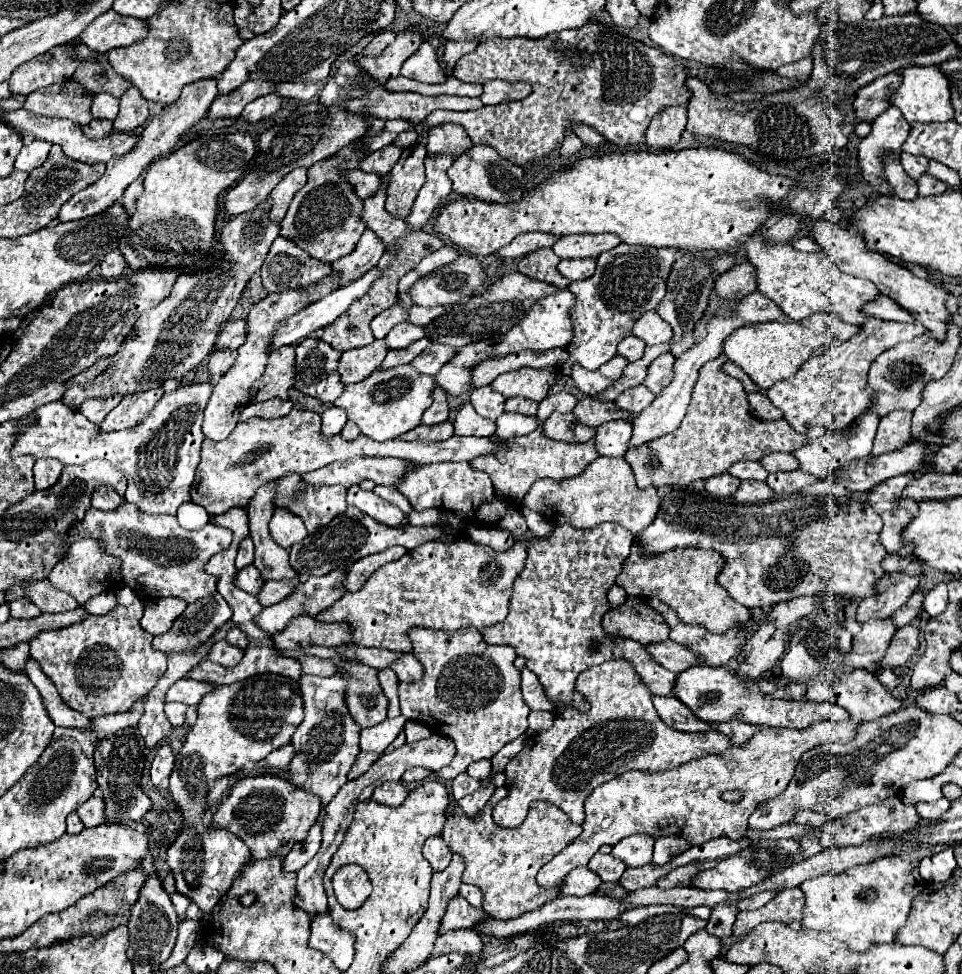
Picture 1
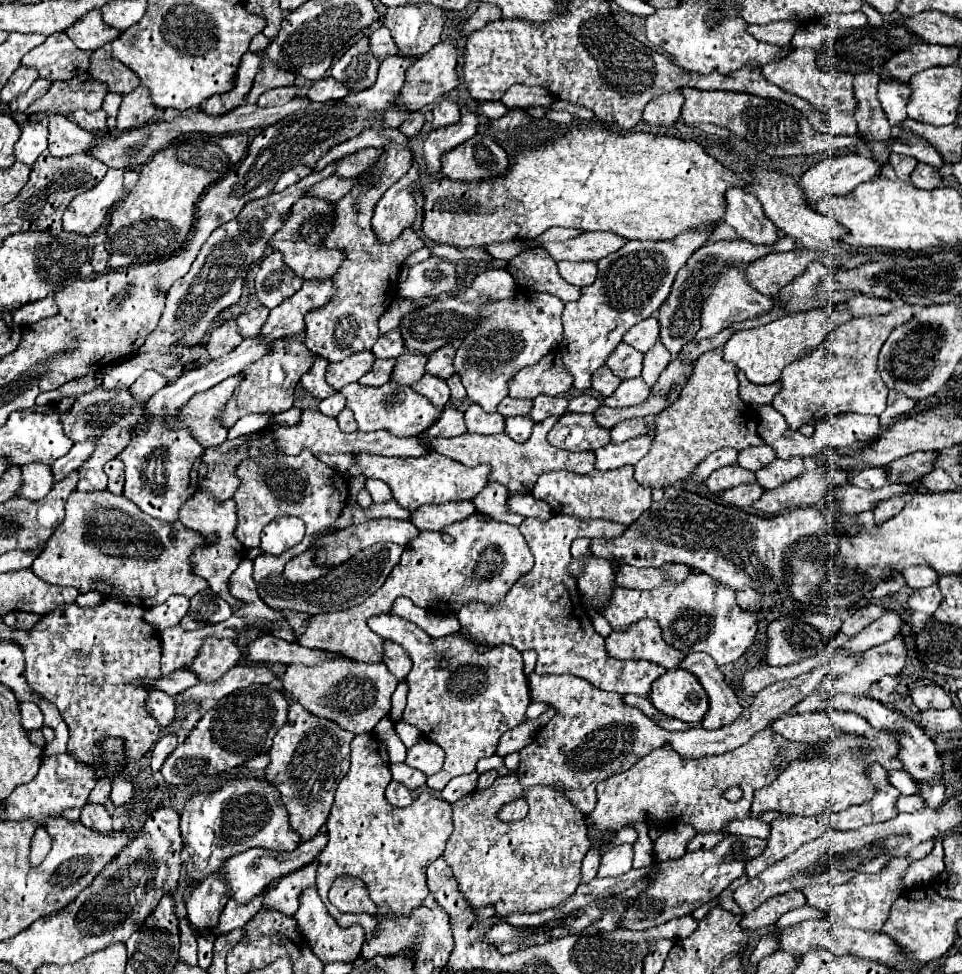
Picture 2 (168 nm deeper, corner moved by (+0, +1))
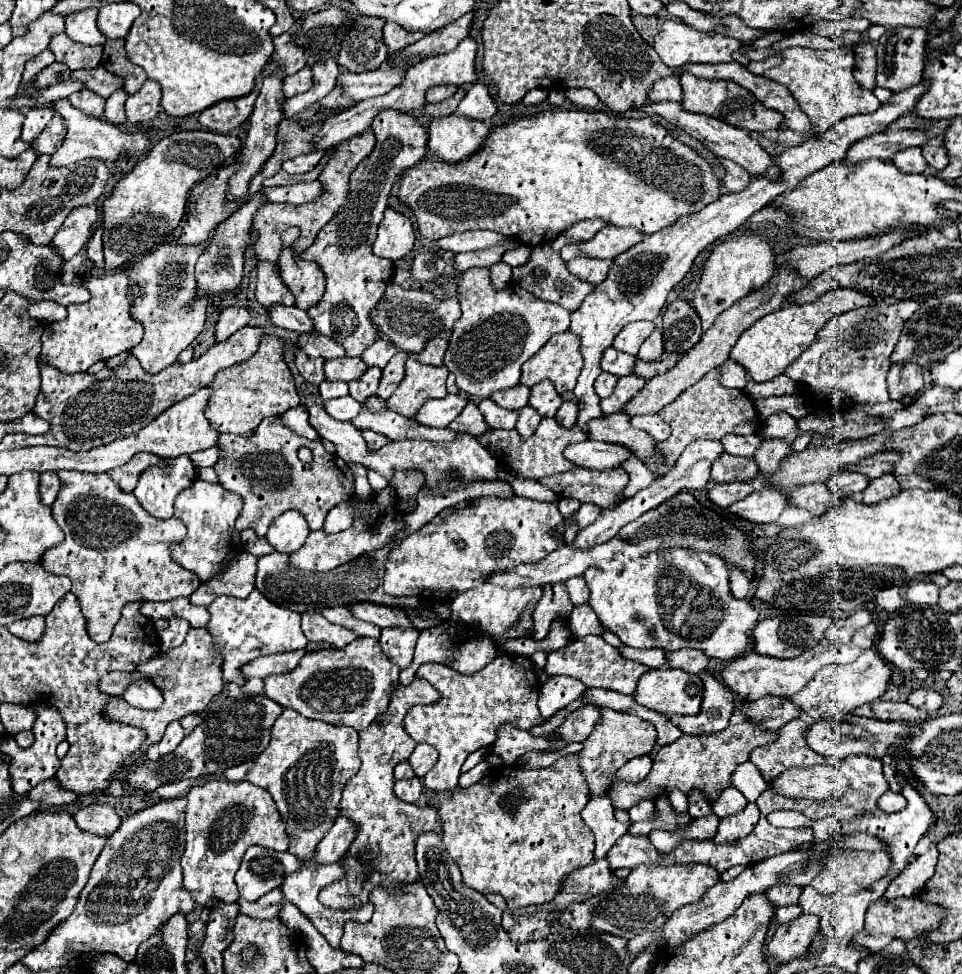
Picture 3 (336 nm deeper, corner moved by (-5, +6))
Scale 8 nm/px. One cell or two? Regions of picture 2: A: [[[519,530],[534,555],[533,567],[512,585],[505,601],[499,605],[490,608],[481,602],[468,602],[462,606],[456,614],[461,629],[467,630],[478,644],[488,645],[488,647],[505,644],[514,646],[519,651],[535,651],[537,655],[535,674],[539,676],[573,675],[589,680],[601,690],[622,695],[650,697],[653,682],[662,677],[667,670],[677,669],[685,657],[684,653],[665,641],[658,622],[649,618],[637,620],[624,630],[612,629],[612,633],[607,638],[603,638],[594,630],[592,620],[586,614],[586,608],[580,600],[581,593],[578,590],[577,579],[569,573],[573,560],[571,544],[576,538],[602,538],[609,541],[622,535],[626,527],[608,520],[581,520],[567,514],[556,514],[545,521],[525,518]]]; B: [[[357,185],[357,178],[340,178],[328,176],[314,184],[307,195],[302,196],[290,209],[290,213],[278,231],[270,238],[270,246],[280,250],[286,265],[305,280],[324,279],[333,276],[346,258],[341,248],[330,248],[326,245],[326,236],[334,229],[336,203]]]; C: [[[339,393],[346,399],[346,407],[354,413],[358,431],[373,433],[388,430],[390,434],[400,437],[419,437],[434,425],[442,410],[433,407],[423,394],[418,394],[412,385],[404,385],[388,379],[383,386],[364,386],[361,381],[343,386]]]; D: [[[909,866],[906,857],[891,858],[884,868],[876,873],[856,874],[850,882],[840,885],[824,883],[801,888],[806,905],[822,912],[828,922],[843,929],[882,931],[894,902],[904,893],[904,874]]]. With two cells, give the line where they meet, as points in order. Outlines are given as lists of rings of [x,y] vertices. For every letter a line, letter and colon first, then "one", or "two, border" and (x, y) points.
A: two, border (605, 638), (605, 650), (613, 657), (620, 659), (647, 659), (657, 662), (667, 669)
B: two, border (306, 195), (316, 195), (335, 203)
C: one
D: one

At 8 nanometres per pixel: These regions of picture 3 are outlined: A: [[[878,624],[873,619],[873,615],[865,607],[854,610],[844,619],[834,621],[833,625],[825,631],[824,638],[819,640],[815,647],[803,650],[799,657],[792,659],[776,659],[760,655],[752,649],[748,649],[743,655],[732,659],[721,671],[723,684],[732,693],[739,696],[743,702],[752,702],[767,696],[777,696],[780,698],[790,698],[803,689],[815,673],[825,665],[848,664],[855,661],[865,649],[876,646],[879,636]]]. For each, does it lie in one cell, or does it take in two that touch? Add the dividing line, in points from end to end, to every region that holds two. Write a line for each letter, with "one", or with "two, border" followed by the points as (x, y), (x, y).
A: two, border (874, 620), (859, 628), (847, 642), (835, 643), (823, 638)

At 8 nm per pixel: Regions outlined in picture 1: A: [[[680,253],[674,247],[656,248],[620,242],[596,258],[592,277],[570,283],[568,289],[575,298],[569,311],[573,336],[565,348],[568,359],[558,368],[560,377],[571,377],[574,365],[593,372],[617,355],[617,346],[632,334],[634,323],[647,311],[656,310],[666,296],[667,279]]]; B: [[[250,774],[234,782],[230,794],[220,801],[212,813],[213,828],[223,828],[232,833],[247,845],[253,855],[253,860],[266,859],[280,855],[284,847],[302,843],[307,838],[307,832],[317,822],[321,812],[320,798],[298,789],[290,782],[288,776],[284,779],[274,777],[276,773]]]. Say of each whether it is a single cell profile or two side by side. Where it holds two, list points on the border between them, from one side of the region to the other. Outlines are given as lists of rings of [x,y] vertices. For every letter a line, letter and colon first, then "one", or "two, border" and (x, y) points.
A: one
B: one

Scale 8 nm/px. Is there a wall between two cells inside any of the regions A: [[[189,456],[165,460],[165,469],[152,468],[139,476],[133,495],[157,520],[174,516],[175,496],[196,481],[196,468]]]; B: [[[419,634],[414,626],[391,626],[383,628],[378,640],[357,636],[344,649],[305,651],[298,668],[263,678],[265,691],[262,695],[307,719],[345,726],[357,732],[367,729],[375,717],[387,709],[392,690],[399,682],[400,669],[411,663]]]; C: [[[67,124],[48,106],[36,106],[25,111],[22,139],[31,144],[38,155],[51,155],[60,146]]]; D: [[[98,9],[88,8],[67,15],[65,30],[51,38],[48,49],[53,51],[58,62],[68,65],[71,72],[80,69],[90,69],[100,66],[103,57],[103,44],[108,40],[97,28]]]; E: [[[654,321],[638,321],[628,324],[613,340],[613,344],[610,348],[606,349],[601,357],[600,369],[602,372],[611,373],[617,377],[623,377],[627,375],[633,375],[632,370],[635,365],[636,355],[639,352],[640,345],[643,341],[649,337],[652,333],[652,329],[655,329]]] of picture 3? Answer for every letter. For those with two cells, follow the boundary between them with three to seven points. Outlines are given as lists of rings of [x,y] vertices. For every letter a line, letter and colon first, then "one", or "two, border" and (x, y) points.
A: one
B: two, border (378, 639), (382, 652), (399, 669)
C: two, border (54, 112), (42, 129), (31, 145)
D: two, border (64, 32), (81, 44), (101, 46)
E: two, border (611, 346), (623, 352), (635, 357)

